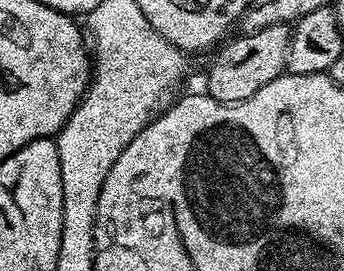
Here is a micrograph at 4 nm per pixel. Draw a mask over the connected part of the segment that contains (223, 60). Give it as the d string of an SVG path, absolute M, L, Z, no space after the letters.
M276 24L267 26L258 32L237 34L233 41L230 39L224 45L226 48L214 58L213 65L209 68L208 95L214 96L219 102L230 104L231 102L243 102L259 90L263 90L267 82L271 82L286 71L289 63L290 39L289 24Z

